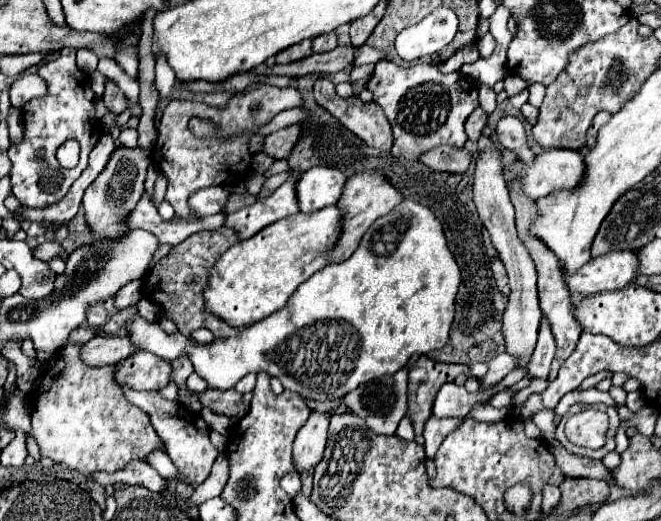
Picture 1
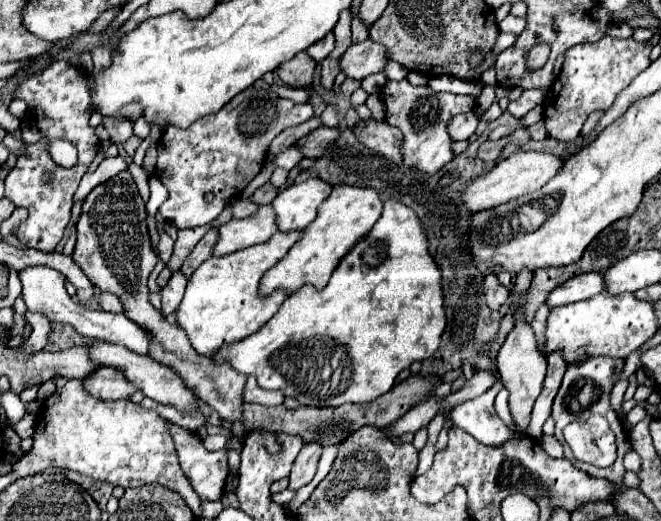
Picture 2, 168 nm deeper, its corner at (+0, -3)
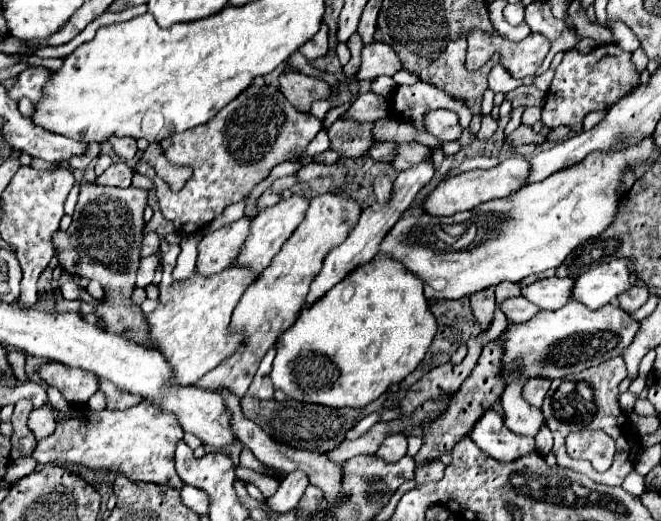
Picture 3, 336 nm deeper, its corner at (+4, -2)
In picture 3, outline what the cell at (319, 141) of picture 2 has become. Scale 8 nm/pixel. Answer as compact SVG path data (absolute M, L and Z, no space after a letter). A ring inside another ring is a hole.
M339 119L327 129L327 133L331 139L331 149L339 151L343 157L357 159L369 155L369 149L375 143L373 123Z

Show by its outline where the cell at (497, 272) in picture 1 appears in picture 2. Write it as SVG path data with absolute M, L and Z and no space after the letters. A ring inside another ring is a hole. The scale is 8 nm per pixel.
M487 274L485 276L485 296L487 296L489 308L499 310L505 304L505 300L509 296L509 290L497 280L495 274Z

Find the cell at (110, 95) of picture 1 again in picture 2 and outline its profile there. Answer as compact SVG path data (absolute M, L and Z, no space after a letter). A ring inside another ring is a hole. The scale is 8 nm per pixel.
M105 116L103 124L107 132L111 134L111 140L115 144L123 144L133 134L133 122L129 118L117 118L117 116Z

